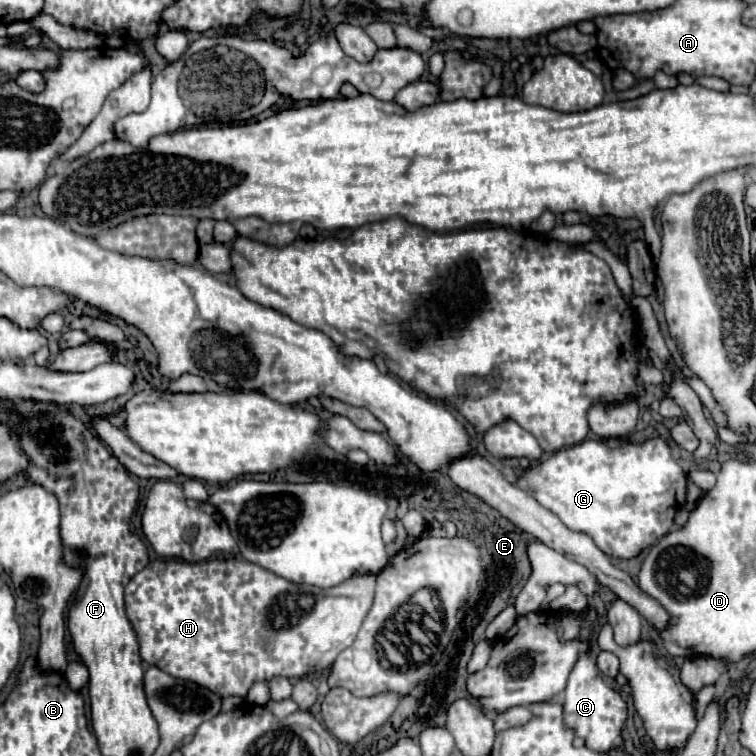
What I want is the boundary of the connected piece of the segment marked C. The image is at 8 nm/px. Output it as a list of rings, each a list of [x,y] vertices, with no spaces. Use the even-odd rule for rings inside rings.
[[[581,652],[565,688],[565,724],[575,732],[575,736],[585,738],[585,744],[597,752],[609,752],[621,744],[621,730],[627,720],[627,704],[619,696],[619,692],[611,690],[595,666],[595,660],[589,658],[587,652]]]

